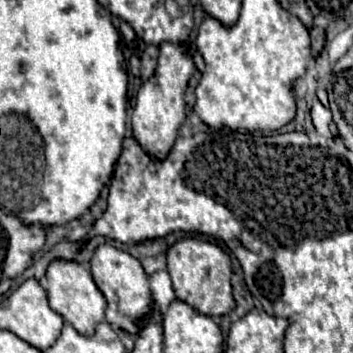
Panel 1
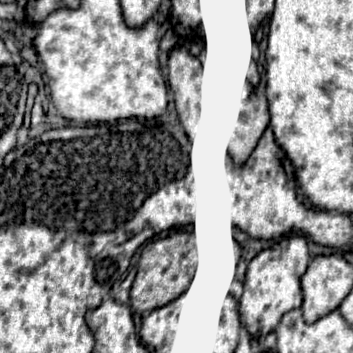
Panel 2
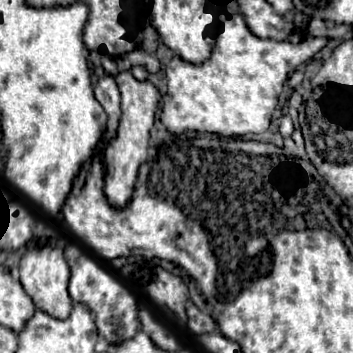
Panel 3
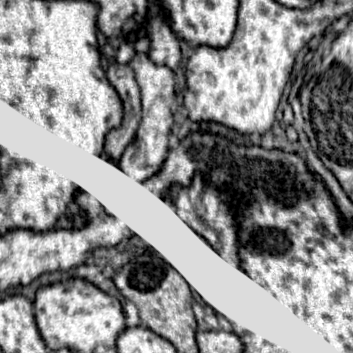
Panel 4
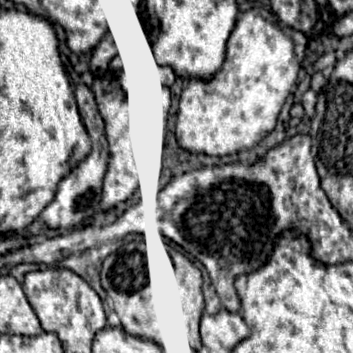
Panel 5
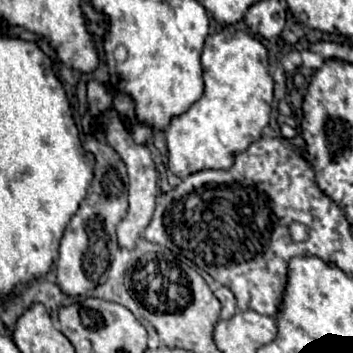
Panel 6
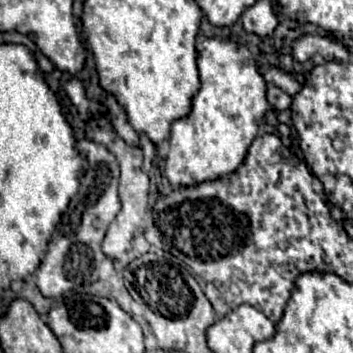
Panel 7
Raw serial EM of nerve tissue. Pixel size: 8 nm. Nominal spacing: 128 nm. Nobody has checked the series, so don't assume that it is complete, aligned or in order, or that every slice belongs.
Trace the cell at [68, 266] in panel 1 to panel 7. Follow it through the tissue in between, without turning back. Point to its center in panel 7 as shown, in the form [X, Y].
[23, 336]

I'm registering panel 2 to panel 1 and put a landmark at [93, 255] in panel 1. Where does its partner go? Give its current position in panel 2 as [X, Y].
[303, 234]

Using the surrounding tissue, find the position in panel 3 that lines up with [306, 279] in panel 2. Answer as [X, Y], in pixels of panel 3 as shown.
[71, 262]

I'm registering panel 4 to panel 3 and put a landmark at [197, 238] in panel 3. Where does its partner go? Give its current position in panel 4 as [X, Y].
[217, 210]

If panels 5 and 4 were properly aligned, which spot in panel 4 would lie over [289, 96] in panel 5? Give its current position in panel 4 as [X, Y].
[281, 94]

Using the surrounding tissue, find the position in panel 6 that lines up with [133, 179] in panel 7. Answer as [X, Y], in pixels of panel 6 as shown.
[140, 187]

